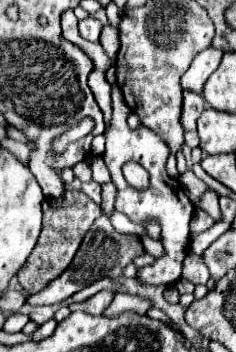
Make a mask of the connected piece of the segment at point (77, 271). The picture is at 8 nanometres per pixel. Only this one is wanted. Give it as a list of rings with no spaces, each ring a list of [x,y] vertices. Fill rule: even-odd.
[[[102,214],[92,228],[88,230],[88,234],[84,236],[72,264],[64,270],[64,274],[60,274],[56,280],[52,280],[44,290],[40,290],[38,294],[32,294],[26,298],[26,304],[30,306],[42,306],[42,304],[60,304],[62,300],[70,298],[74,292],[86,288],[88,284],[100,280],[100,278],[118,278],[122,276],[126,264],[130,264],[136,256],[142,256],[146,250],[142,246],[140,236],[132,236],[132,234],[120,234],[112,228],[110,220]]]

